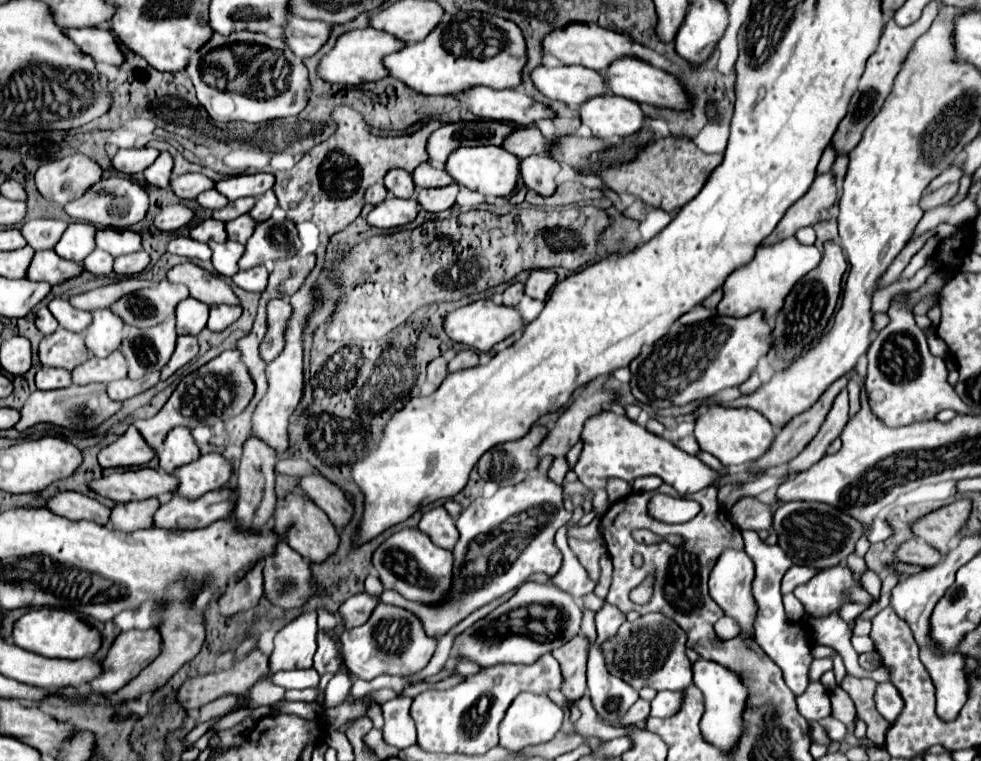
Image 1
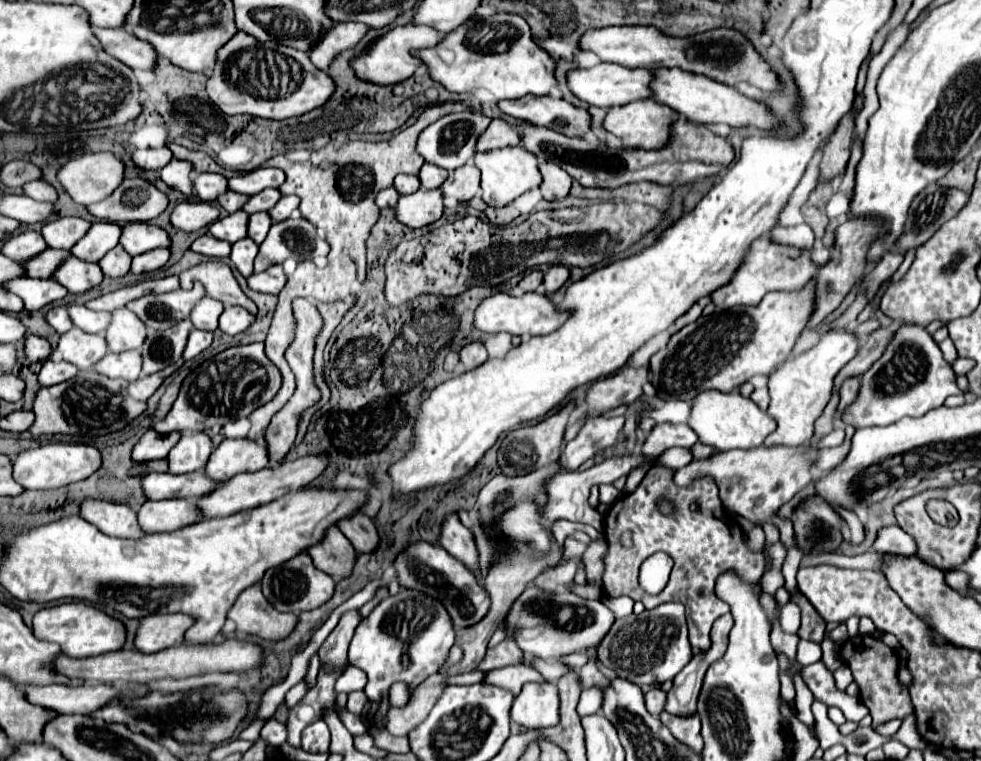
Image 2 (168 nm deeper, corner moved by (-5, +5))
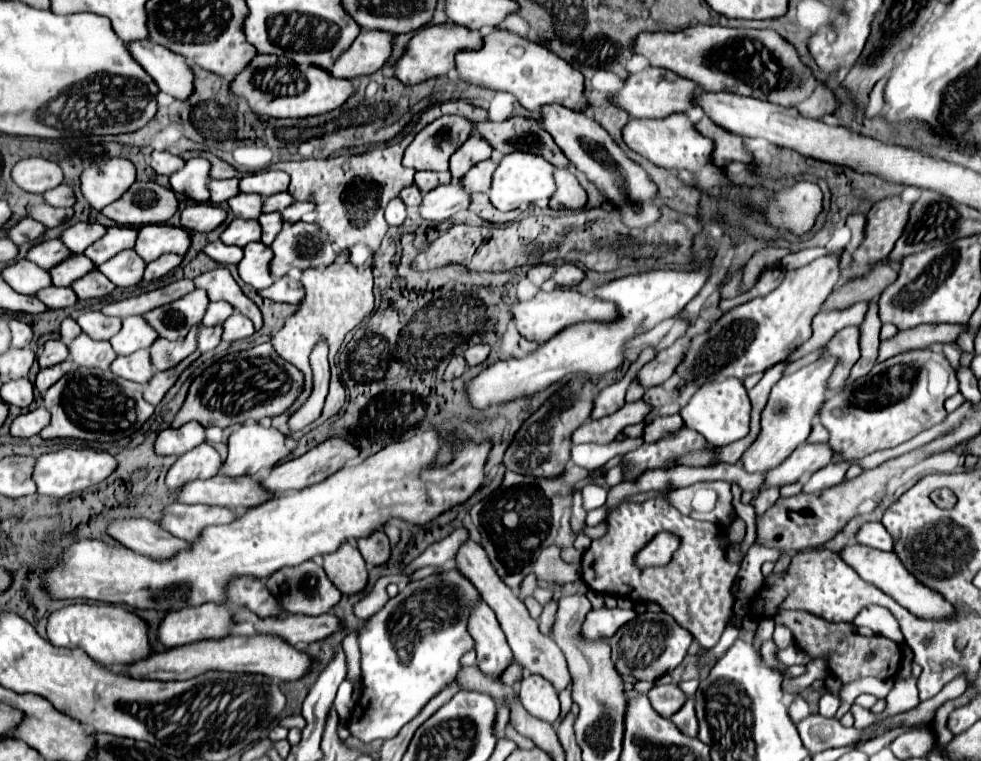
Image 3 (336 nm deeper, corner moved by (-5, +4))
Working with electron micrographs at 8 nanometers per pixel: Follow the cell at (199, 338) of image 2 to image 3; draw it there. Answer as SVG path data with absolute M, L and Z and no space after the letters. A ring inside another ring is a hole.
M212 326L212 328L200 328L198 332L198 350L208 352L218 346L222 336L222 326Z

